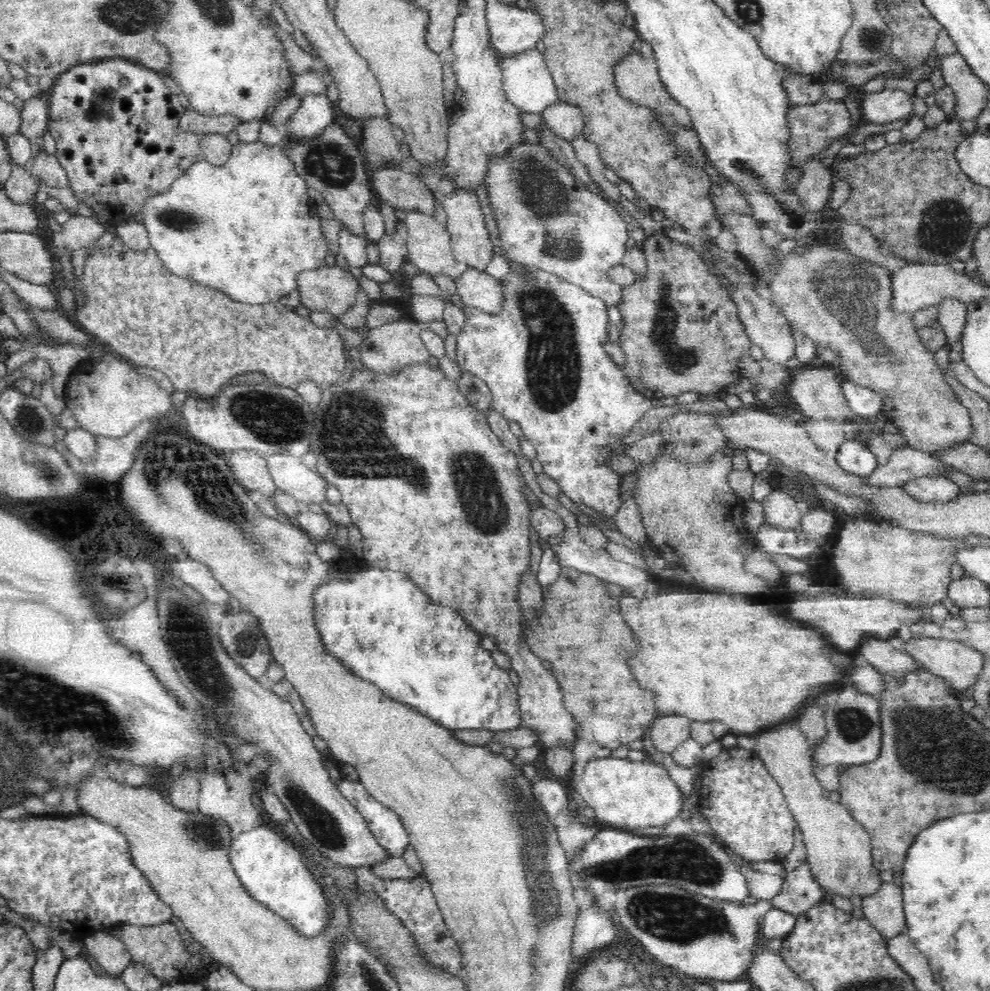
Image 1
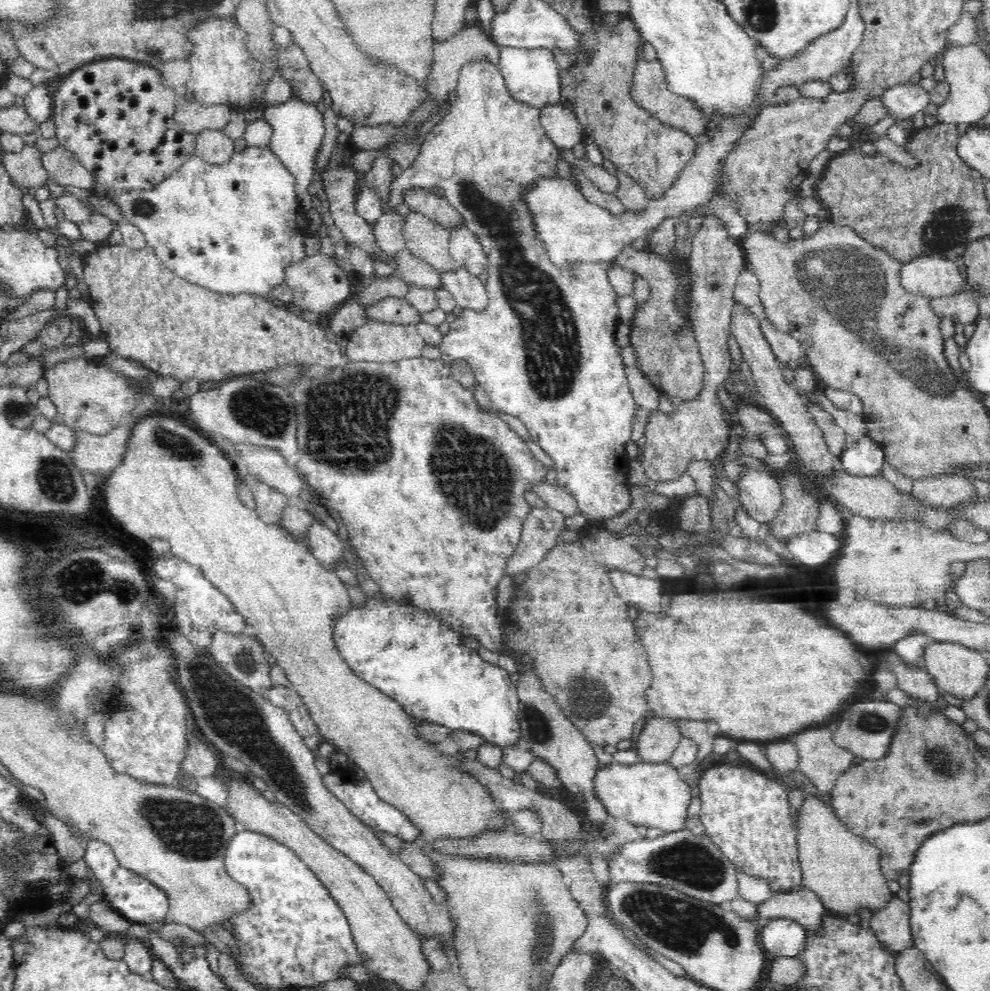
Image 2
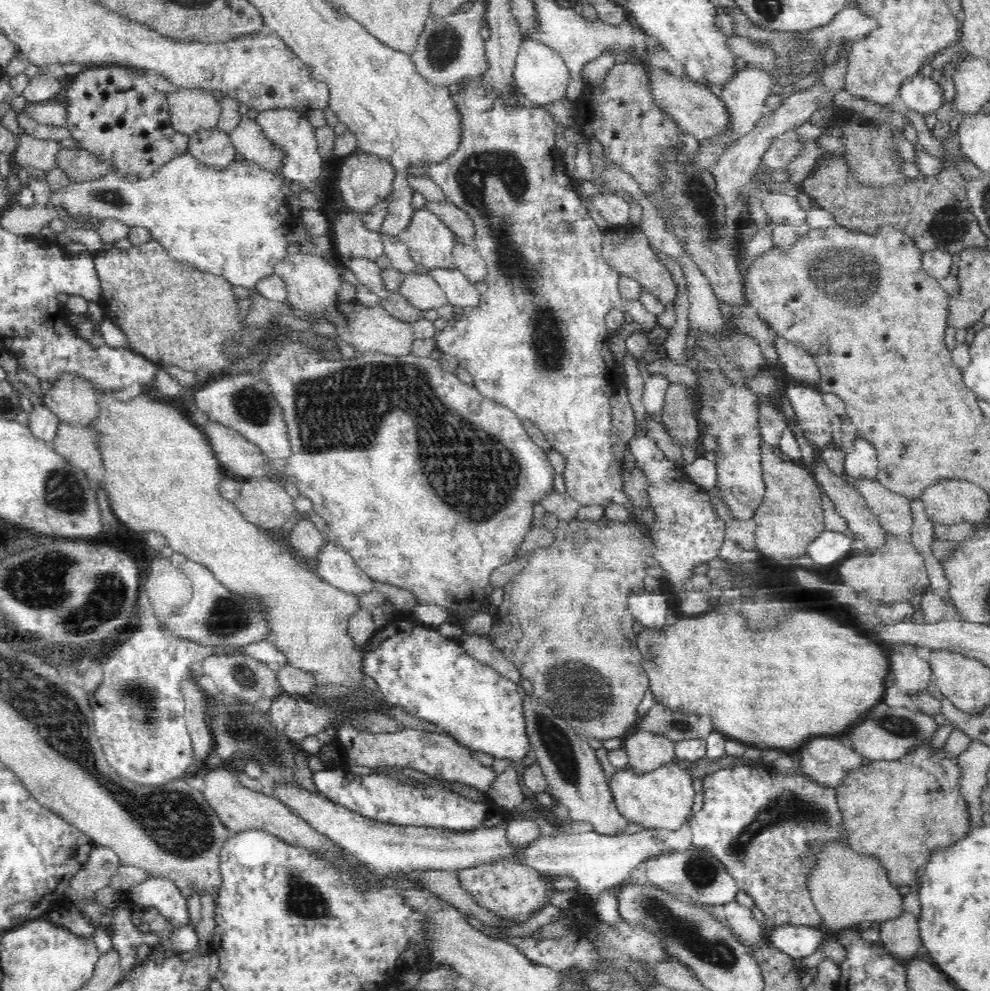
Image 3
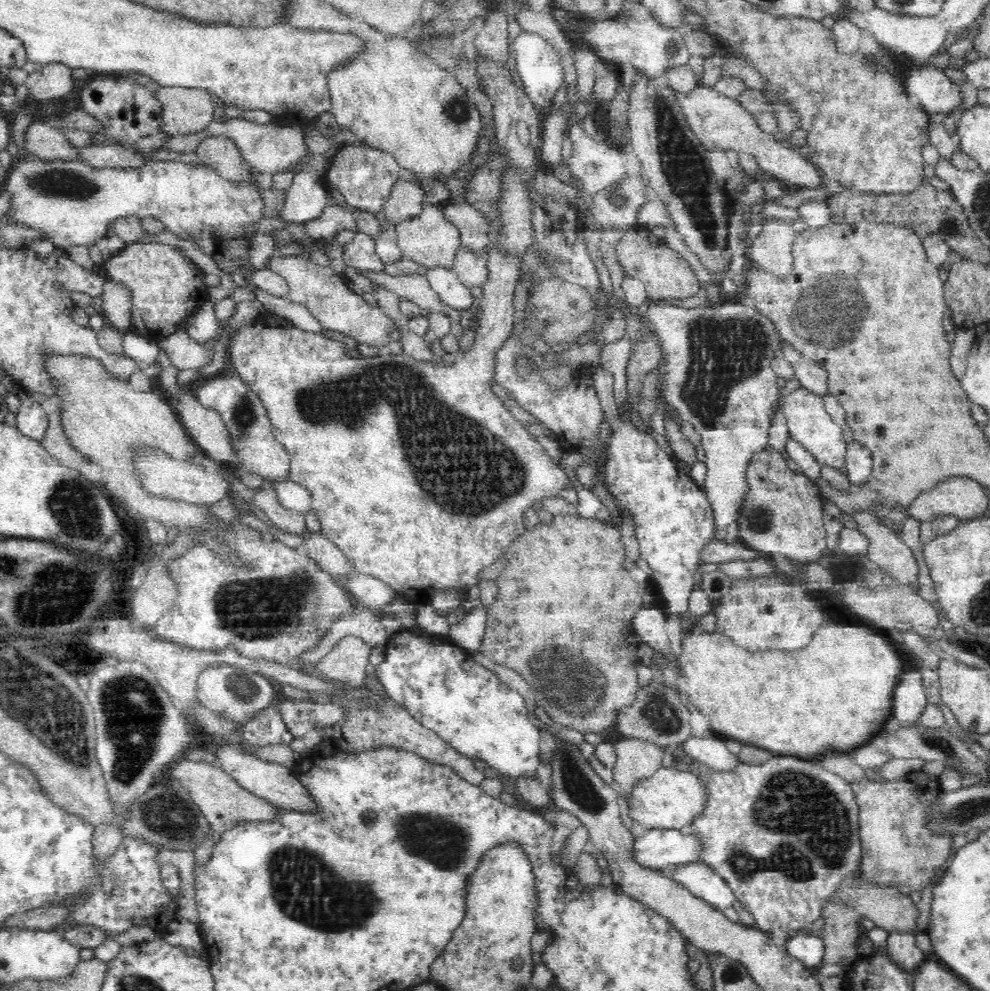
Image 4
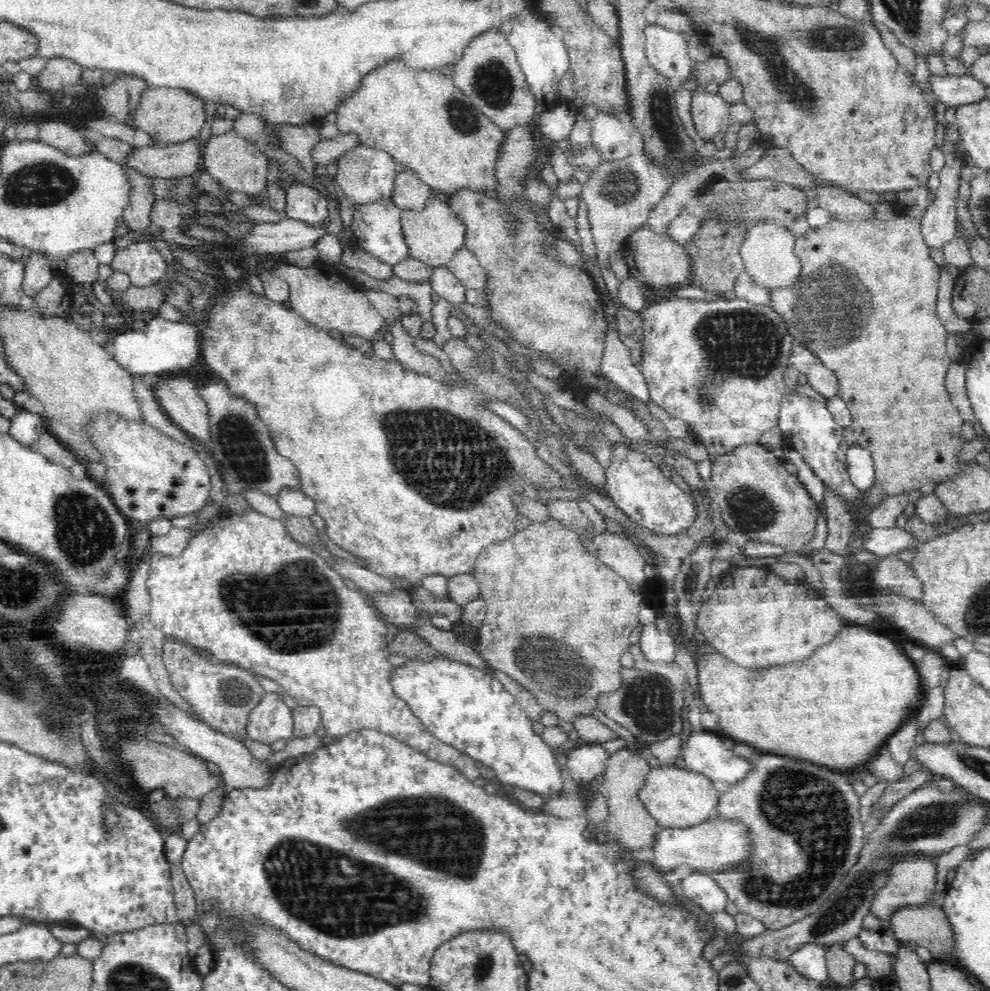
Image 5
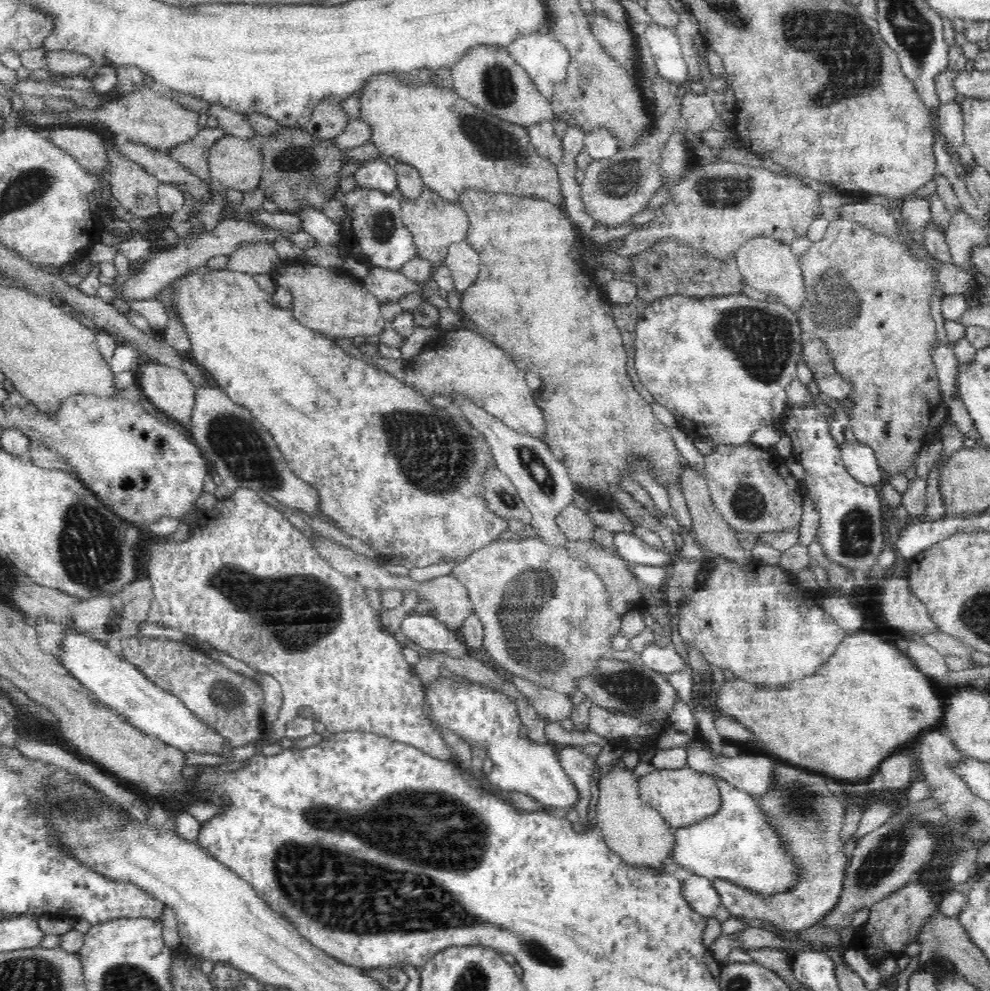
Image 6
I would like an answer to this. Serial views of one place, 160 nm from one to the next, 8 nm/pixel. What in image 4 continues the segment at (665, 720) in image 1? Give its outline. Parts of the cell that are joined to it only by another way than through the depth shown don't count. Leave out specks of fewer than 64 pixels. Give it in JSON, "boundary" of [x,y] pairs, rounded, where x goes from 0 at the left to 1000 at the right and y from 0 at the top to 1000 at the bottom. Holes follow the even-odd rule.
{"boundary":[[[631,745],[621,751],[623,766],[622,773],[619,775],[620,792],[625,800],[625,809],[627,813],[631,811],[636,803],[638,793],[648,787],[648,785],[657,785],[666,775],[669,775],[669,765],[672,756],[660,749],[655,749],[649,745]]]}

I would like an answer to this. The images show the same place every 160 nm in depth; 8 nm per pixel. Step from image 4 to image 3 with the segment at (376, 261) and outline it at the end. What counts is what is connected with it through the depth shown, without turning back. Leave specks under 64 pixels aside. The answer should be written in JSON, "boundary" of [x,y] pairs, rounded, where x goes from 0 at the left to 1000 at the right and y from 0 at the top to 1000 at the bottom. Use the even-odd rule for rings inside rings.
{"boundary":[[[346,212],[335,222],[337,241],[335,250],[351,260],[371,260],[379,263],[389,256],[388,243],[383,234],[369,229],[365,216]]]}

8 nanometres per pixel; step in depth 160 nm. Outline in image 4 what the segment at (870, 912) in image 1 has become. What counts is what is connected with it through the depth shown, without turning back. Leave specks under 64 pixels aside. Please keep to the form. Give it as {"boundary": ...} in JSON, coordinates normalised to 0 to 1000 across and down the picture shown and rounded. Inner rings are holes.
{"boundary":[[[900,939],[893,958],[900,970],[917,982],[922,982],[933,971],[934,964],[925,956],[924,942],[922,941],[921,939],[919,941]]]}

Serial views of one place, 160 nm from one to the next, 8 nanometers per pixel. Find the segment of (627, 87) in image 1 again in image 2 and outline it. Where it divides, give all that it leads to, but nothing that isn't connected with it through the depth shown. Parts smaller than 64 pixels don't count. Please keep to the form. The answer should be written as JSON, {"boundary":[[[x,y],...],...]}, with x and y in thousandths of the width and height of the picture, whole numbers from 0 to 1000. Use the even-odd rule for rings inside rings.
{"boundary":[[[653,60],[645,61],[641,67],[638,84],[637,91],[635,92],[637,99],[646,108],[652,109],[657,115],[660,115],[667,123],[690,131],[700,139],[704,139],[713,133],[713,127],[717,125],[715,118],[705,110],[704,105],[680,95],[674,89],[675,84],[673,84],[671,70],[666,61],[662,63],[656,63]]]}

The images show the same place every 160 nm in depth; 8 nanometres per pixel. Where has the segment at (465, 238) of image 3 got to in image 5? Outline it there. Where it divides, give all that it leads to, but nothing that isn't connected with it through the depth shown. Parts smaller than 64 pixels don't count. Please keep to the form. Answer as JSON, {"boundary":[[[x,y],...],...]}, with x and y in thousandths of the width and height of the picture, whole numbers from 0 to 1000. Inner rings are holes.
{"boundary":[[[469,190],[453,198],[452,205],[471,229],[469,250],[479,255],[492,272],[491,303],[497,321],[527,349],[558,359],[570,371],[580,375],[582,369],[606,377],[613,325],[597,276],[588,267],[574,268],[547,258],[547,248],[556,238],[543,232],[533,208],[525,212],[529,226],[523,240],[513,240],[507,207],[499,200]]]}

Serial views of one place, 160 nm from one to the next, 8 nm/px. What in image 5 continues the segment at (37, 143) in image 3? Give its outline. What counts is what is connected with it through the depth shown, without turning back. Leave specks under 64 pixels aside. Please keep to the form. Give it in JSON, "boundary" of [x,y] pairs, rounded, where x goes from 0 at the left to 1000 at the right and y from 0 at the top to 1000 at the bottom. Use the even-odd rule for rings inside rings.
{"boundary":[[[42,123],[38,125],[38,129],[40,135],[38,134],[36,142],[48,144],[65,155],[87,155],[93,151],[85,143],[85,139],[65,123]]]}

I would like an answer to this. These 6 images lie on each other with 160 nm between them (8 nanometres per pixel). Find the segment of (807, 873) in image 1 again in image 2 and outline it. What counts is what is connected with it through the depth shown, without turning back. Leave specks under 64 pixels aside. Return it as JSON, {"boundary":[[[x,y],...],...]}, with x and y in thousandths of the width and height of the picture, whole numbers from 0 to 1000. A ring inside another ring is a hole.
{"boundary":[[[811,890],[800,898],[780,901],[774,910],[765,912],[765,918],[770,927],[799,927],[818,939],[824,939],[830,933],[831,923],[835,920],[826,902]]]}

